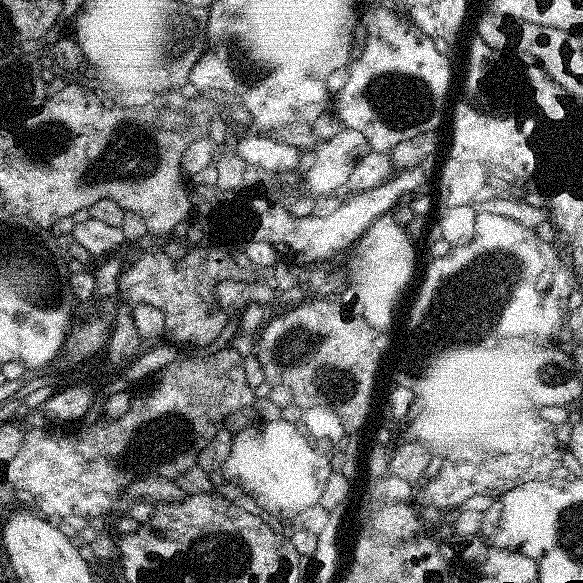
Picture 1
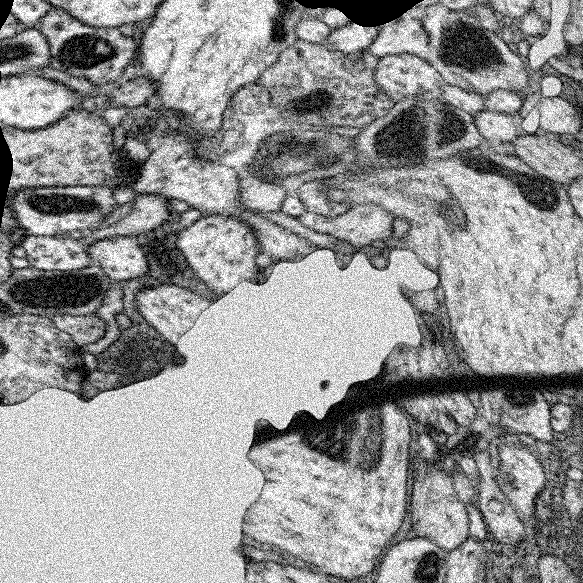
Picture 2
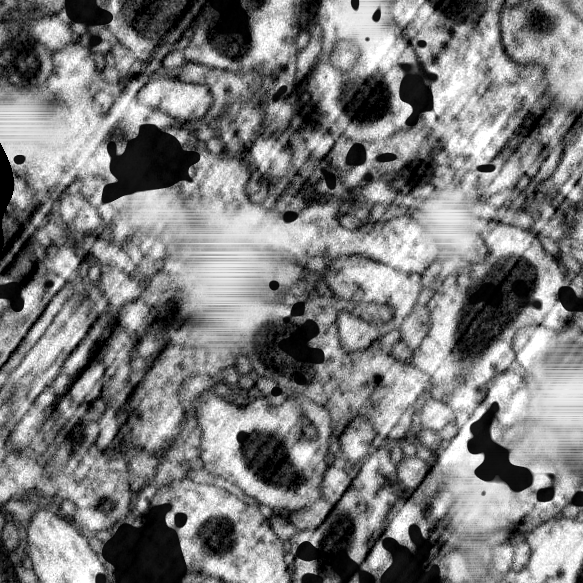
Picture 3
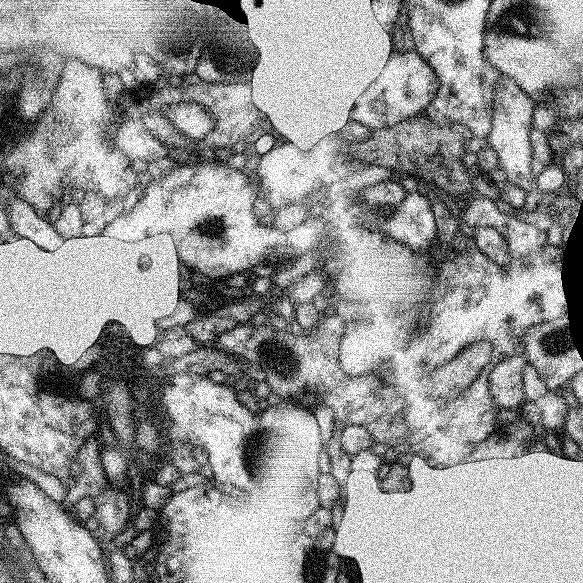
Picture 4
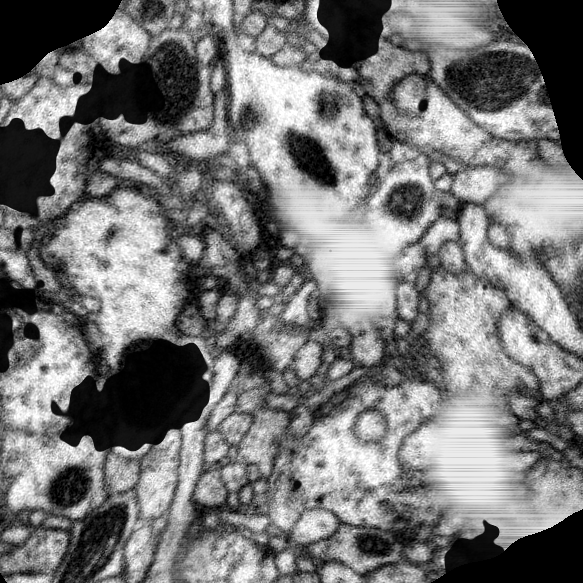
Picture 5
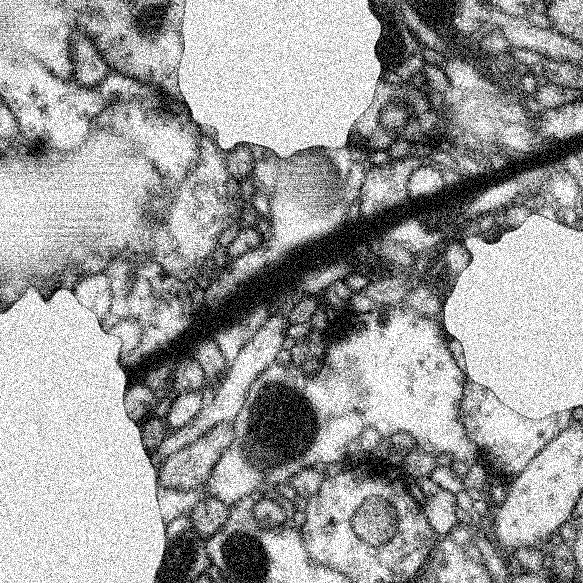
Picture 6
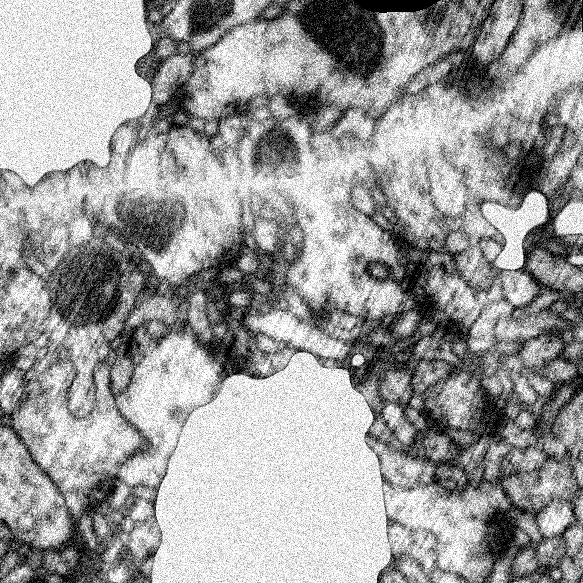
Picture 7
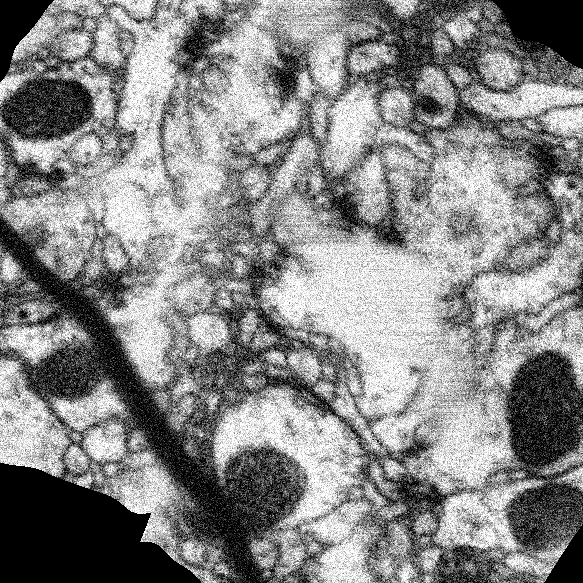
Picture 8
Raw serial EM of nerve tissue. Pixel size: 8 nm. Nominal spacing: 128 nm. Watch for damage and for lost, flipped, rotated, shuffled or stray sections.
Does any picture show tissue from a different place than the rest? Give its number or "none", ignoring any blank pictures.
2

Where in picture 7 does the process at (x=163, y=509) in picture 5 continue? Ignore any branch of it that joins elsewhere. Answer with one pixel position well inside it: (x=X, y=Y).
(x=402, y=471)

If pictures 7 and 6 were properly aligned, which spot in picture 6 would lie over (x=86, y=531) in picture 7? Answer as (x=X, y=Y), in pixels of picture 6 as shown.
(x=496, y=509)

